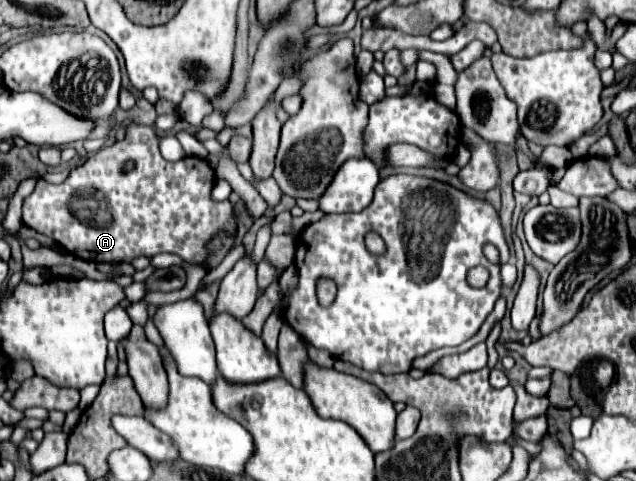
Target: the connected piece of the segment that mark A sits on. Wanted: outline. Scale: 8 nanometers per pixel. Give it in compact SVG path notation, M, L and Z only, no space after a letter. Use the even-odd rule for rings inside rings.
M132 123L122 141L92 153L64 183L52 185L46 179L38 179L32 195L24 199L22 221L26 227L52 237L66 253L92 263L132 263L140 255L152 257L164 251L176 253L188 263L202 263L202 259L210 255L208 243L214 235L236 235L238 229L232 203L212 199L214 181L214 169L206 159L188 155L180 161L166 161L158 149L158 133L152 127ZM128 159L134 159L136 169L124 173L122 163Z

